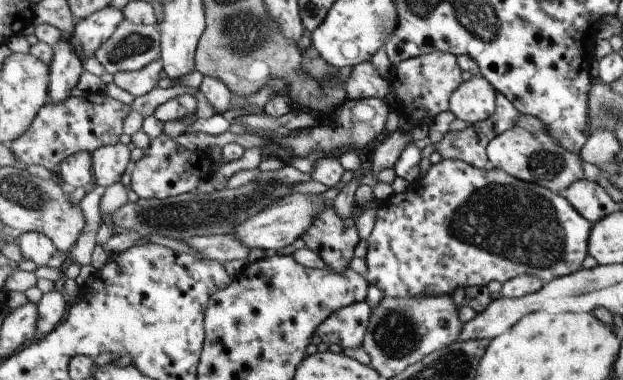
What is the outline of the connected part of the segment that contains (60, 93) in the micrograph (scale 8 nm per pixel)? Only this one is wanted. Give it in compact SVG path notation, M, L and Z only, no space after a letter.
M65 37L53 47L56 52L50 65L50 101L60 104L72 97L71 91L78 87L85 67Z

